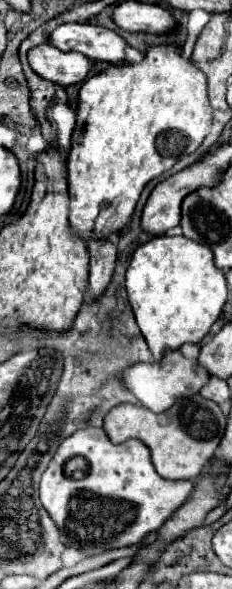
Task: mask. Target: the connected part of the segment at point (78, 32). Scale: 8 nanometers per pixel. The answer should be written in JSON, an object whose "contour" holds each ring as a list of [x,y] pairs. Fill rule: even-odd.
{"contour":[[[60,24],[50,34],[50,44],[58,50],[76,50],[90,60],[104,60],[110,64],[126,62],[124,48],[128,46],[114,30],[94,24]]]}

